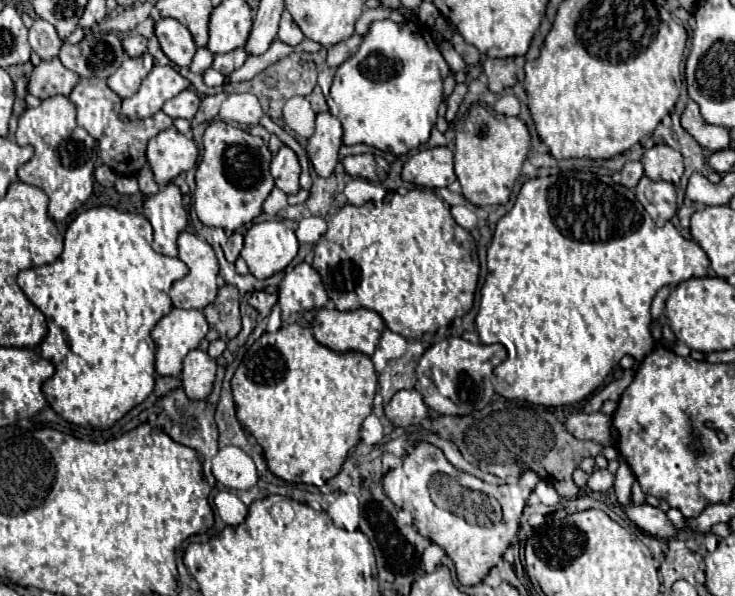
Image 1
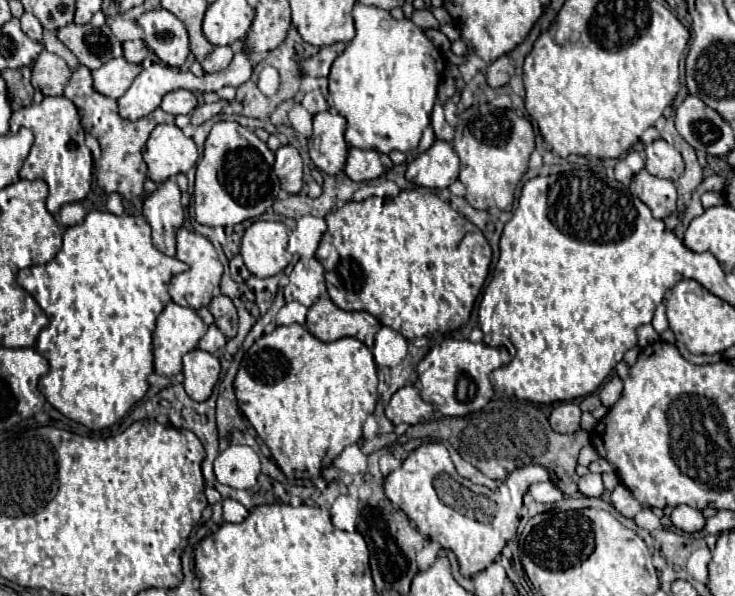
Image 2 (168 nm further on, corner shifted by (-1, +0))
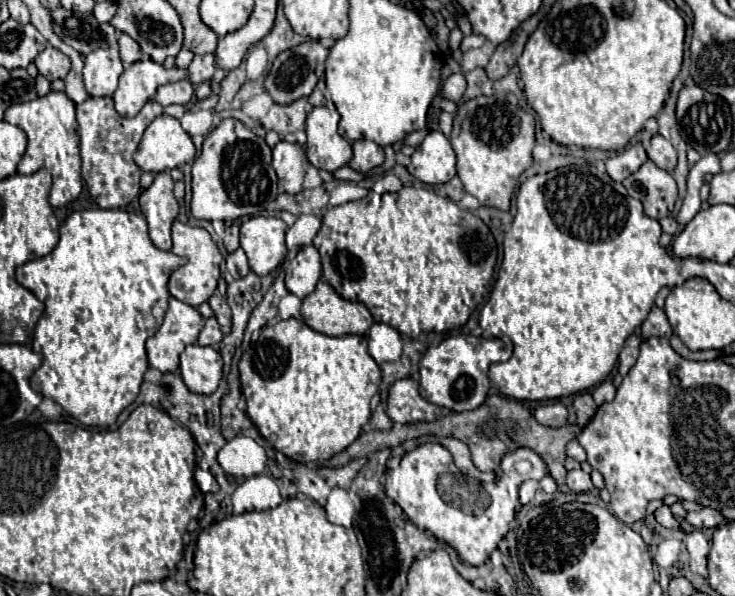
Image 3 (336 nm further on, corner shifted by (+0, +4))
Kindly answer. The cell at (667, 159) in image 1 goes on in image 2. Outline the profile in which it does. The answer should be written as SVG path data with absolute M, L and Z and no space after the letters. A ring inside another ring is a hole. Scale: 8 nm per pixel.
M657 139L645 147L645 169L655 177L677 181L685 171L685 163L673 145L665 139Z

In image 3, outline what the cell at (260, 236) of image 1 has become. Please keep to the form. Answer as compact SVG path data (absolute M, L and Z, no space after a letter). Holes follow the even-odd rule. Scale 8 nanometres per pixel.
M250 217L240 225L240 247L256 275L268 275L282 265L288 253L284 233L286 223L274 217Z

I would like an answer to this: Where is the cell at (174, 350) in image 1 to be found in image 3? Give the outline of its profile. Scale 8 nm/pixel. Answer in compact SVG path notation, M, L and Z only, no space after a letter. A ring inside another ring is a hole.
M170 297L164 323L160 325L158 333L146 341L148 365L162 373L178 371L180 353L184 347L196 343L202 327L204 319L194 307Z

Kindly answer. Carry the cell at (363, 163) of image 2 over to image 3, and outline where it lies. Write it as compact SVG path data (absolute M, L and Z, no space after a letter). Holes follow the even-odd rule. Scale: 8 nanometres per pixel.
M368 139L354 141L352 149L354 149L354 157L350 161L350 167L360 173L366 173L384 163L384 149Z

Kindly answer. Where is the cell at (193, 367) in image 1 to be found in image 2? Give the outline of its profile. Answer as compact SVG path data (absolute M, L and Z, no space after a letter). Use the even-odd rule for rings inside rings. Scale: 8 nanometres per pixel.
M193 349L183 355L183 387L191 399L205 401L221 373L219 359L203 349Z

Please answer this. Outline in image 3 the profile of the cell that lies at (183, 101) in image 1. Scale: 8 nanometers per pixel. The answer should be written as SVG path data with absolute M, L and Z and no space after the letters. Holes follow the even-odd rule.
M180 79L180 81L174 81L174 83L166 83L162 87L158 87L154 99L160 103L160 105L186 105L194 95L194 87L190 85L188 79Z

